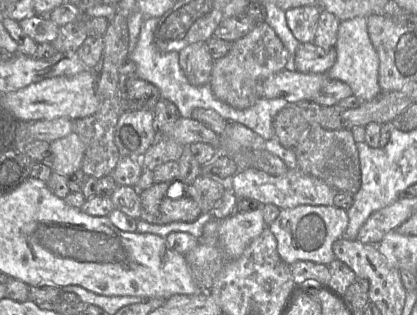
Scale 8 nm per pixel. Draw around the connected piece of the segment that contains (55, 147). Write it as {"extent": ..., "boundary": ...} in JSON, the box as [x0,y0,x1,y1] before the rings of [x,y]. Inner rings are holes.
{"extent":[49,134,85,176],"boundary":[[[78,134],[69,135],[50,143],[49,165],[53,172],[70,176],[81,169],[85,146]]]}

